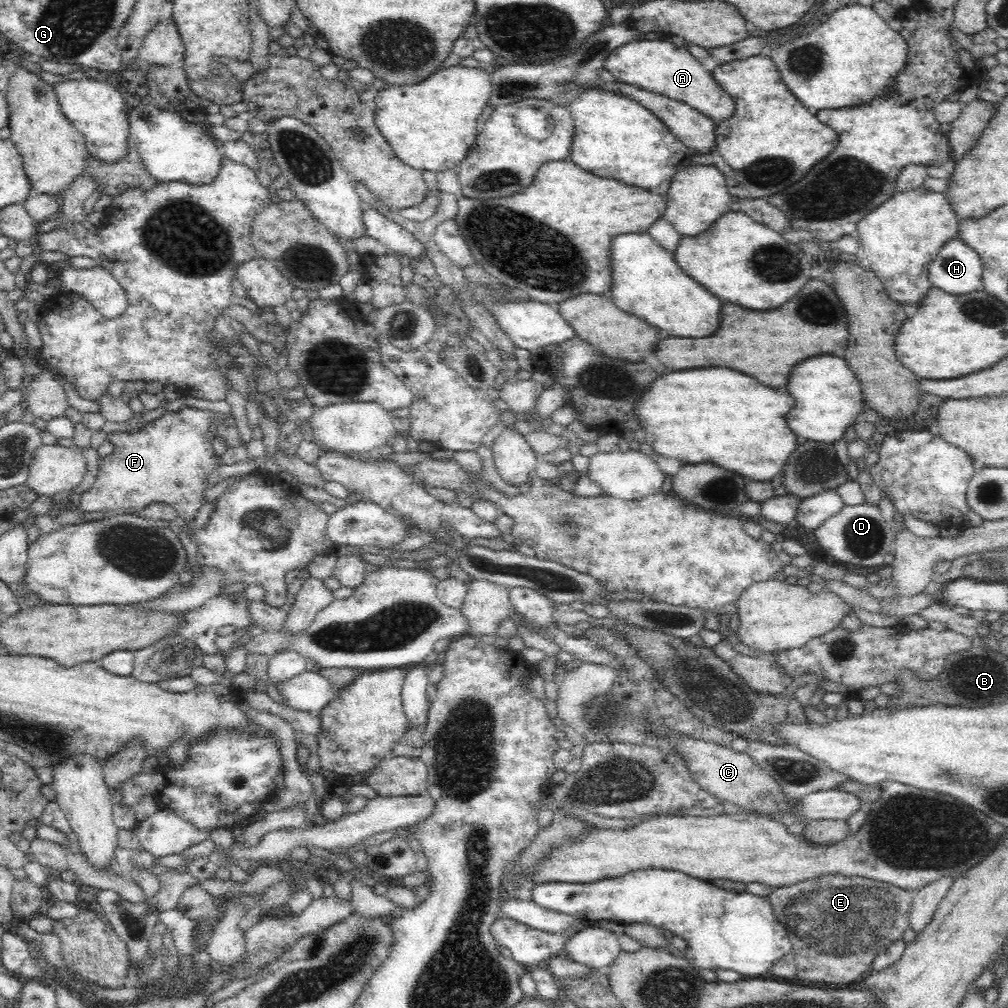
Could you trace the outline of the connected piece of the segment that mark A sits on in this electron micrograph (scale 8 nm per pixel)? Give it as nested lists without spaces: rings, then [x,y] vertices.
[[[638,38],[614,48],[604,57],[604,69],[622,81],[650,92],[656,92],[687,104],[702,114],[709,116],[715,123],[726,120],[734,114],[734,101],[711,75],[709,65],[702,65],[690,51],[676,47],[665,40]]]

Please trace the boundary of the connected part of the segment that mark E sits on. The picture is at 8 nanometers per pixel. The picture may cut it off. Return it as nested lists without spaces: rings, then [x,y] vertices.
[[[819,876],[790,886],[770,887],[766,895],[774,914],[786,926],[797,962],[795,980],[800,984],[846,986],[860,982],[870,972],[874,957],[900,939],[909,927],[909,910],[914,892],[864,877]]]

